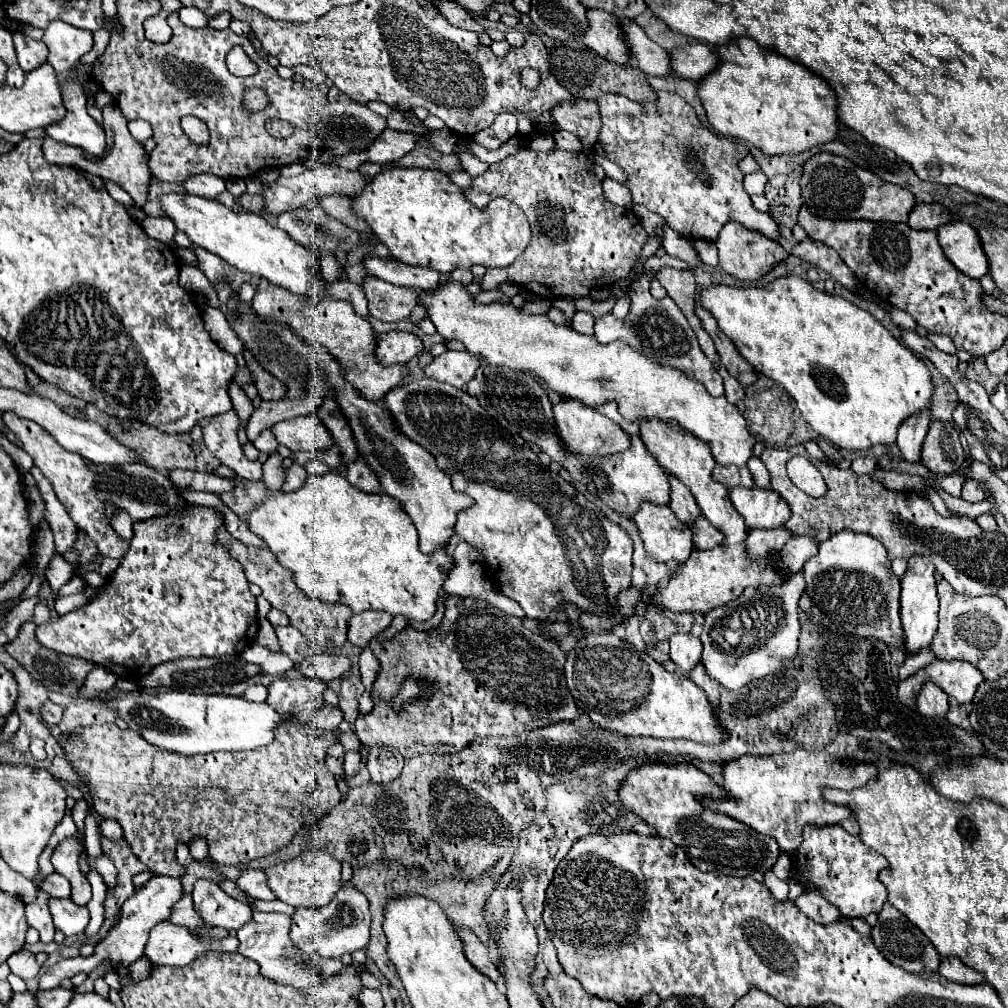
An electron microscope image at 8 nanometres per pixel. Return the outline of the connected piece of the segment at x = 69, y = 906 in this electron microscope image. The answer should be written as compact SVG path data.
M48 897L48 911L54 919L54 927L62 931L66 937L82 935L90 921L88 909L72 903L72 899Z

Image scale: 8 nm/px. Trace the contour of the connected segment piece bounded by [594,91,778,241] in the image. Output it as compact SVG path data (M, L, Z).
M658 91L654 103L634 103L618 93L602 93L596 103L602 127L594 153L622 167L634 203L662 215L668 227L684 237L716 241L724 223L734 219L778 239L776 221L770 213L752 209L750 195L742 187L738 161L750 153L748 147L706 129L680 95Z

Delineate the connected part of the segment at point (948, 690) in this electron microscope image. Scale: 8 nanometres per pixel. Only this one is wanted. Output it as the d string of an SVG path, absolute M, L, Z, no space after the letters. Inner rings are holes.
M934 661L924 669L914 673L912 677L908 677L906 683L900 683L900 689L904 689L904 693L914 695L912 701L906 703L908 707L914 707L918 689L922 689L926 681L934 681L934 685L938 685L946 695L950 695L950 699L954 699L958 703L970 703L972 695L976 693L976 687L982 681L980 671L976 671L976 667L972 667L970 663L964 663L964 661L950 661L950 663ZM932 665L934 665L934 673L930 673Z

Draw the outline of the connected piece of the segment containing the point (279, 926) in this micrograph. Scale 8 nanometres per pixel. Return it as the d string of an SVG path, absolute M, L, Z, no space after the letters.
M254 911L252 923L244 925L242 929L238 929L240 955L250 957L252 961L256 961L260 965L260 971L266 977L274 979L276 983L284 983L284 985L292 985L292 987L310 991L312 987L322 983L322 977L316 971L306 969L310 959L304 959L304 955L300 955L300 951L296 951L296 947L292 947L288 931L290 931L290 917L288 915Z

